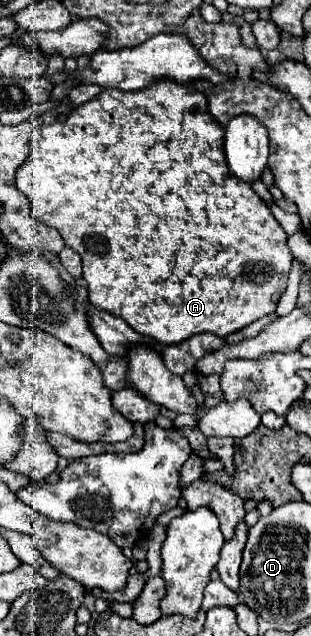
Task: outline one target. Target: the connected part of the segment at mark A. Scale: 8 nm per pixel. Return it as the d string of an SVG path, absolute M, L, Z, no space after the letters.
M160 81L152 89L140 91L122 91L122 89L104 89L92 101L72 109L66 121L56 121L52 125L42 125L34 129L36 149L16 171L16 187L28 197L32 215L46 225L56 227L66 245L80 253L84 267L84 281L88 285L88 301L100 311L106 311L114 317L122 317L136 333L154 337L162 345L176 345L198 333L214 333L226 337L254 323L256 319L276 311L276 305L286 291L288 271L292 253L288 249L288 235L282 225L270 213L270 207L252 191L250 183L232 177L228 171L228 161L224 157L224 127L214 121L208 113L206 97L198 93L192 85L172 85L172 81Z

